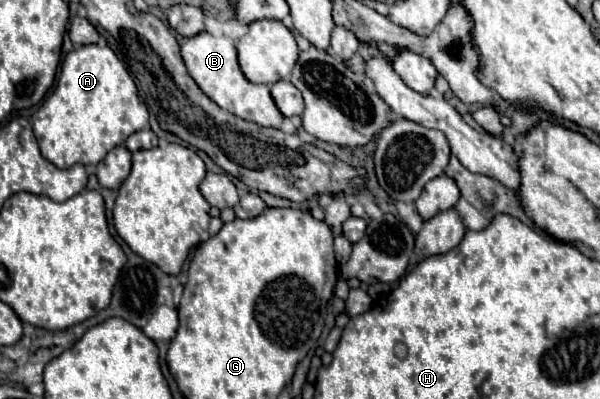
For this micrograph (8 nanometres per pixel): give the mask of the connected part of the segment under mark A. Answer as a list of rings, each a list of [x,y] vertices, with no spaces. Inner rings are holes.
[[[89,44],[65,56],[57,86],[53,94],[41,102],[31,124],[41,154],[57,168],[69,168],[73,164],[95,166],[111,148],[121,146],[127,134],[147,128],[149,112],[137,96],[131,74],[115,52],[109,46]]]

